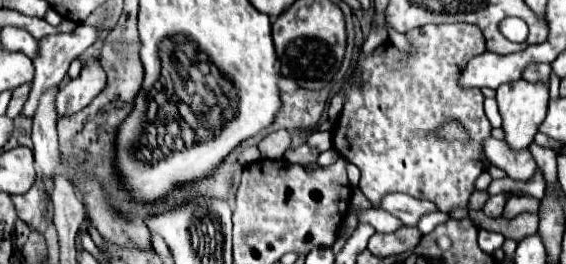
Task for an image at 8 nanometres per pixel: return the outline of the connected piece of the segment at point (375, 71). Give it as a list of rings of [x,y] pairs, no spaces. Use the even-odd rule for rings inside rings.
[[[441,23],[411,29],[405,35],[413,45],[409,53],[399,51],[391,43],[379,45],[371,55],[361,51],[355,71],[343,87],[345,103],[333,129],[333,147],[343,155],[343,159],[359,167],[359,189],[371,201],[373,209],[379,209],[381,199],[387,193],[407,193],[415,199],[433,201],[443,213],[451,213],[457,207],[467,209],[477,177],[491,165],[483,153],[483,141],[491,135],[491,123],[483,111],[485,97],[481,89],[463,89],[459,85],[459,77],[463,75],[469,59],[485,53],[483,33],[477,25],[469,23]],[[445,121],[459,121],[467,129],[469,141],[463,143],[437,137],[439,127]]]

